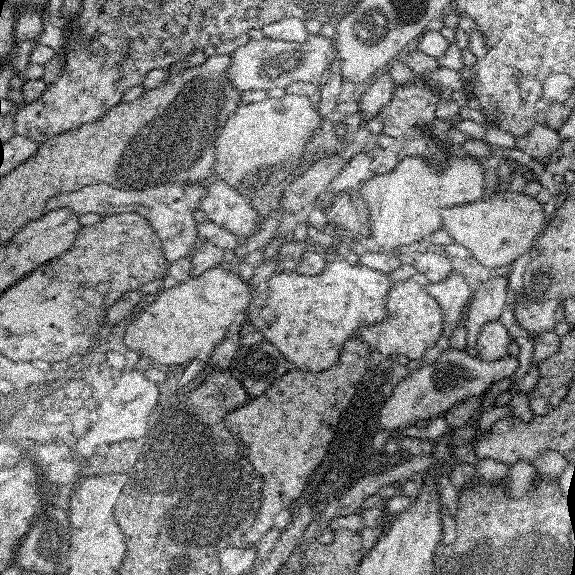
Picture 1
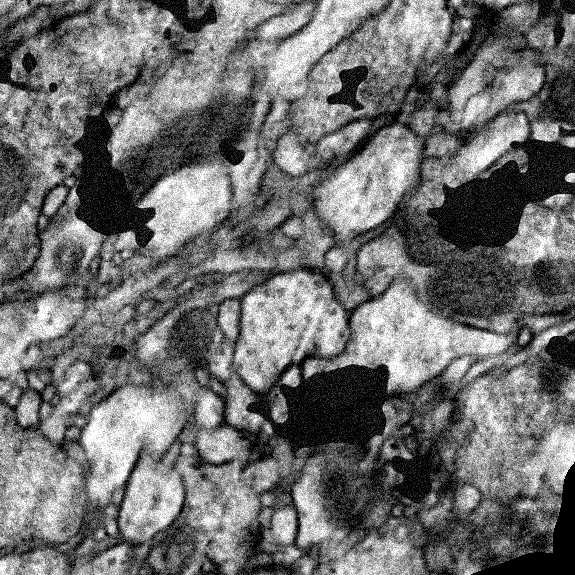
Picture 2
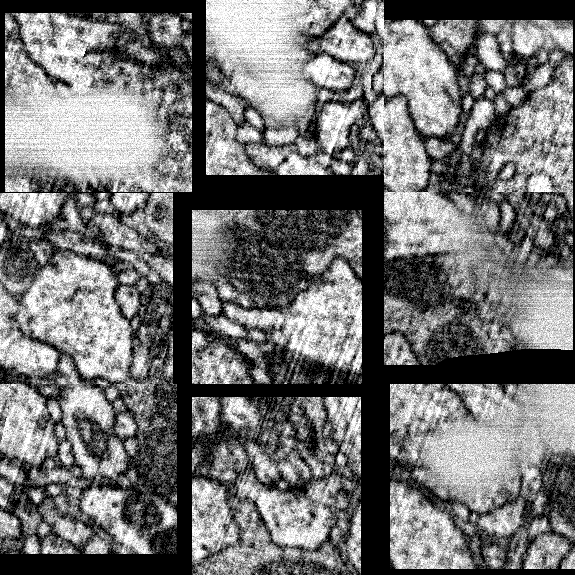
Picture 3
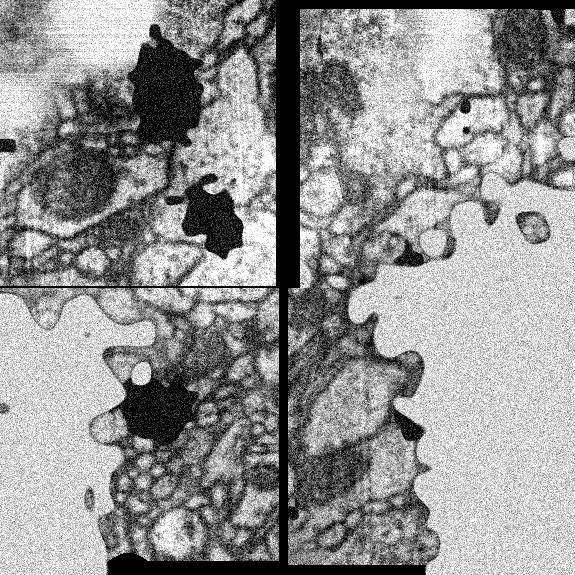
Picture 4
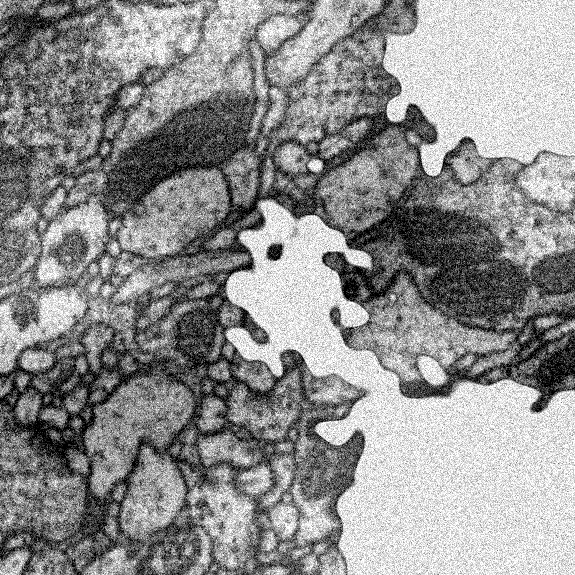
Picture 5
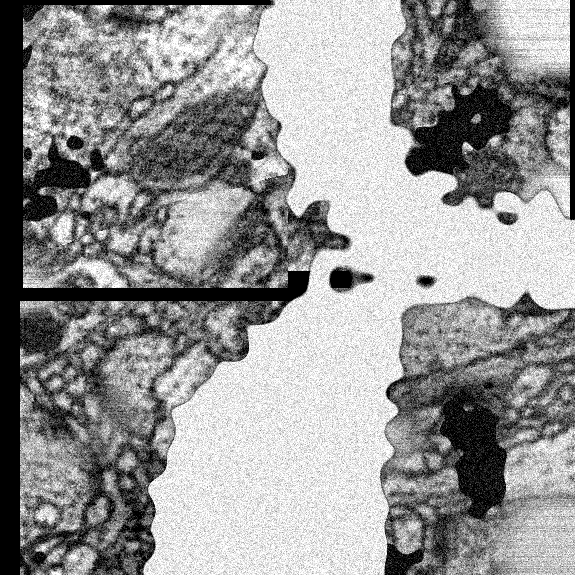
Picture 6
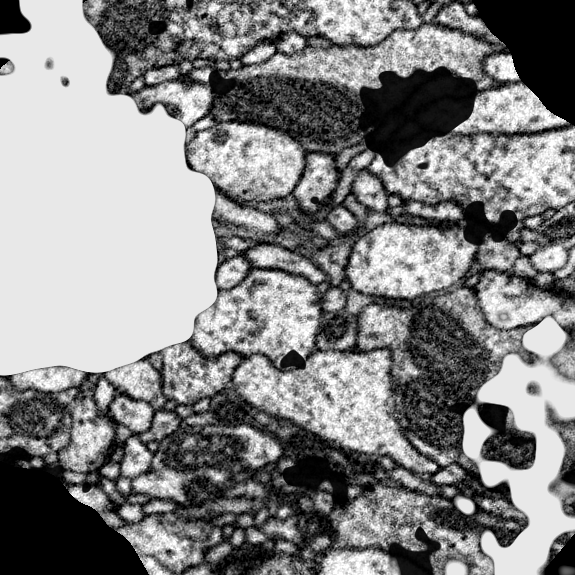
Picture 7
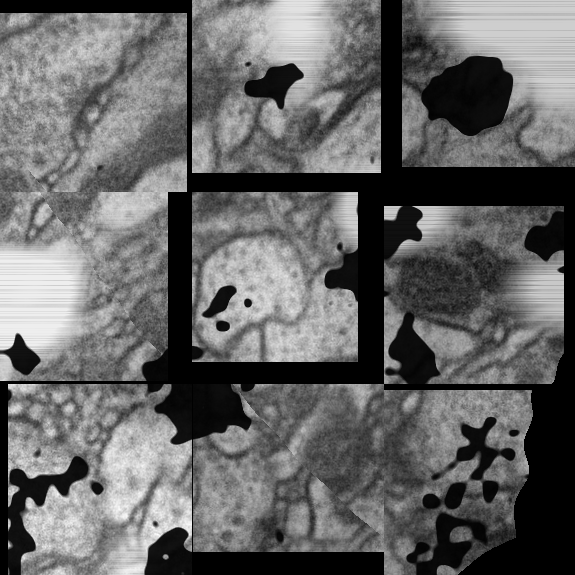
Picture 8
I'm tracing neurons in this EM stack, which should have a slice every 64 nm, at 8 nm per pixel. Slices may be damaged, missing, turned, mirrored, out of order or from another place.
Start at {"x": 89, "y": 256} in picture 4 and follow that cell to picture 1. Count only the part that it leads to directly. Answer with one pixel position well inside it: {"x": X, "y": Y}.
{"x": 486, "y": 304}

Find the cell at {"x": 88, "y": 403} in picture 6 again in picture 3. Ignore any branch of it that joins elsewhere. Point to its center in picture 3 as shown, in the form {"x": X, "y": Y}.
{"x": 496, "y": 79}

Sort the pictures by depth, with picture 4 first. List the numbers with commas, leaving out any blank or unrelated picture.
4, 8, 2, 5, 7, 3, 1, 6

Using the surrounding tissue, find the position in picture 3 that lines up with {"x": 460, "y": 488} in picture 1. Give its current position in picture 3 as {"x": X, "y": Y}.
{"x": 518, "y": 272}

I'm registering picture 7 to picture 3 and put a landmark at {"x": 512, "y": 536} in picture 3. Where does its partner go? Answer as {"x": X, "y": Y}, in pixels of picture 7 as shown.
{"x": 350, "y": 192}

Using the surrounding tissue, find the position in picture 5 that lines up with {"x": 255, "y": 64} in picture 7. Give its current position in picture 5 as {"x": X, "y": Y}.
{"x": 119, "y": 137}

